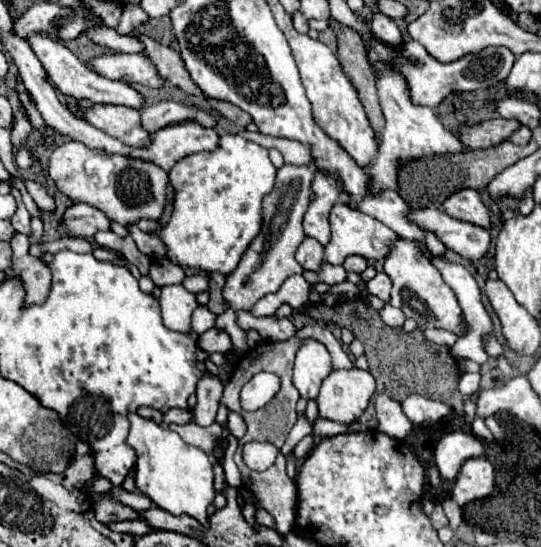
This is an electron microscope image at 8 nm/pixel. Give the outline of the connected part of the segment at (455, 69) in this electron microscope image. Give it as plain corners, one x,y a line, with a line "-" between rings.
370,38
368,58
370,58
370,62
384,60
388,64
394,64
408,80
414,104
424,104
430,108
440,104
450,92
472,92
472,90
482,90
482,88
494,88
510,74
512,64
516,60
516,56
508,48
498,46
498,48
484,48
478,54
466,54
454,62
444,64
444,62
438,62
436,58
432,58
426,52
426,48
414,40
406,40
400,50
394,50
394,48
378,42
376,38

